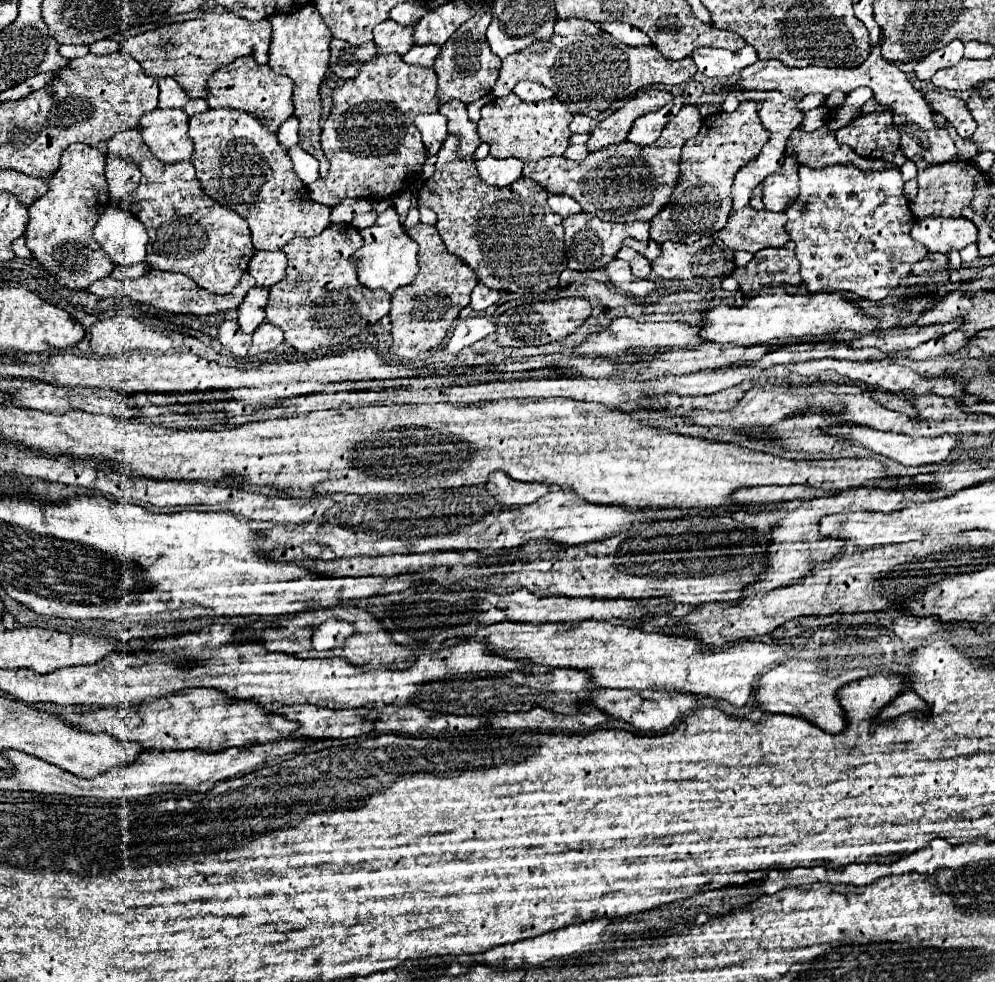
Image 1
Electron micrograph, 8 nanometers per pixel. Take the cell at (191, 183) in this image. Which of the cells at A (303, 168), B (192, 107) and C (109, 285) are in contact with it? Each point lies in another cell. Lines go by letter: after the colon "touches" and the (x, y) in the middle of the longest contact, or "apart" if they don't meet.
A: apart
B: apart
C: touches (198, 284)

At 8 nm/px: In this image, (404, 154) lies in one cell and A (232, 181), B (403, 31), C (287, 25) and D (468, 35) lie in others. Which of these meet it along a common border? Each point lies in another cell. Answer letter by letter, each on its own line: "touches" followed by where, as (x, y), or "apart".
A: touches (314, 200)
B: touches (390, 53)
C: touches (322, 151)
D: touches (436, 85)

